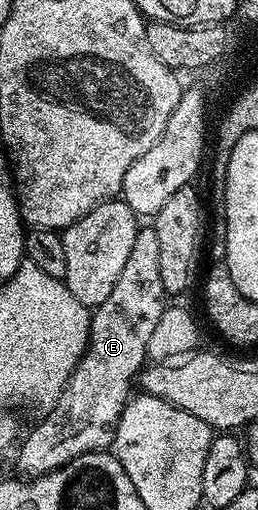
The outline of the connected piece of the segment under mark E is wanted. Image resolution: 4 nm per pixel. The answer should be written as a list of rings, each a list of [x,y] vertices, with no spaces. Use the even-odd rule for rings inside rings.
[[[145,225],[137,232],[131,253],[127,256],[127,265],[123,265],[123,273],[119,273],[119,281],[115,281],[115,289],[111,289],[111,294],[107,296],[107,301],[103,301],[103,305],[92,308],[89,316],[89,343],[83,357],[77,362],[77,368],[59,393],[57,403],[48,413],[38,418],[41,420],[30,429],[26,439],[24,436],[20,440],[16,448],[17,467],[21,470],[18,472],[22,476],[46,475],[83,453],[112,448],[117,422],[131,398],[129,386],[132,383],[134,386],[139,372],[146,366],[151,333],[155,333],[155,325],[159,325],[159,317],[163,317],[165,312],[167,303],[161,298],[166,298],[166,295],[162,278],[159,277],[159,237],[155,237],[152,225]]]

